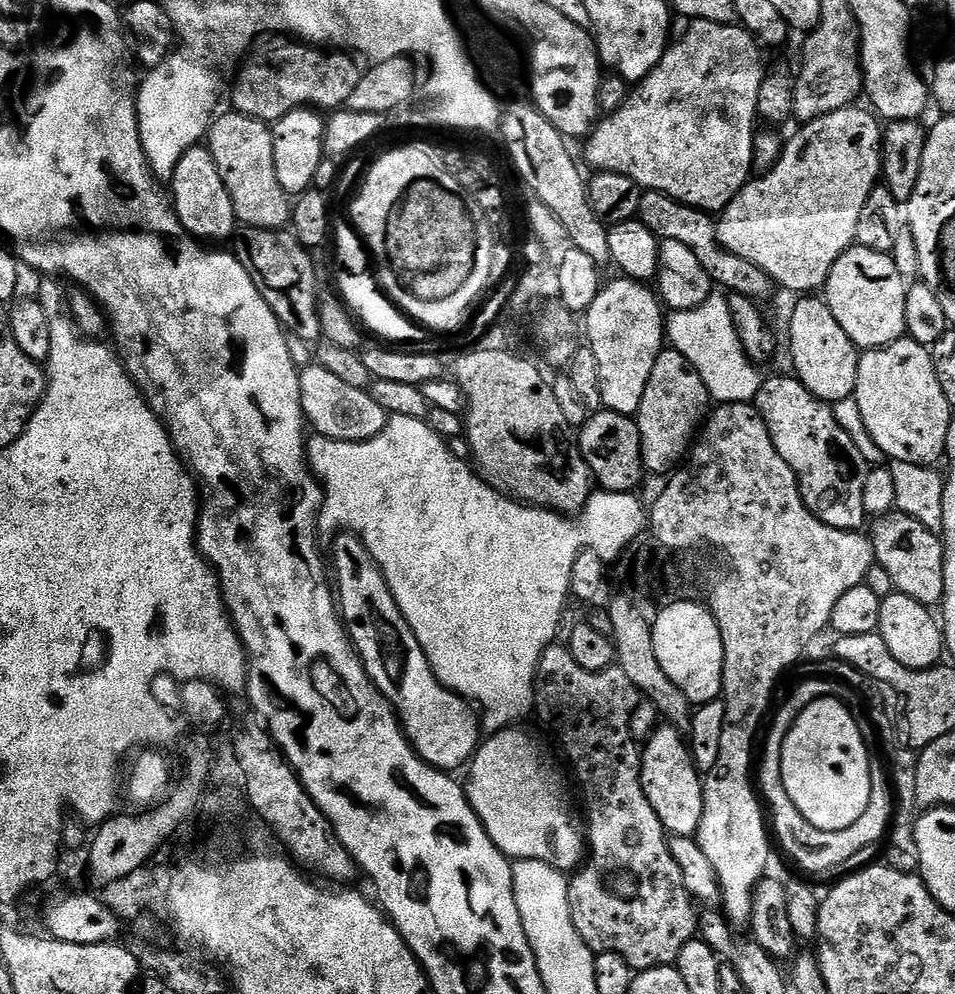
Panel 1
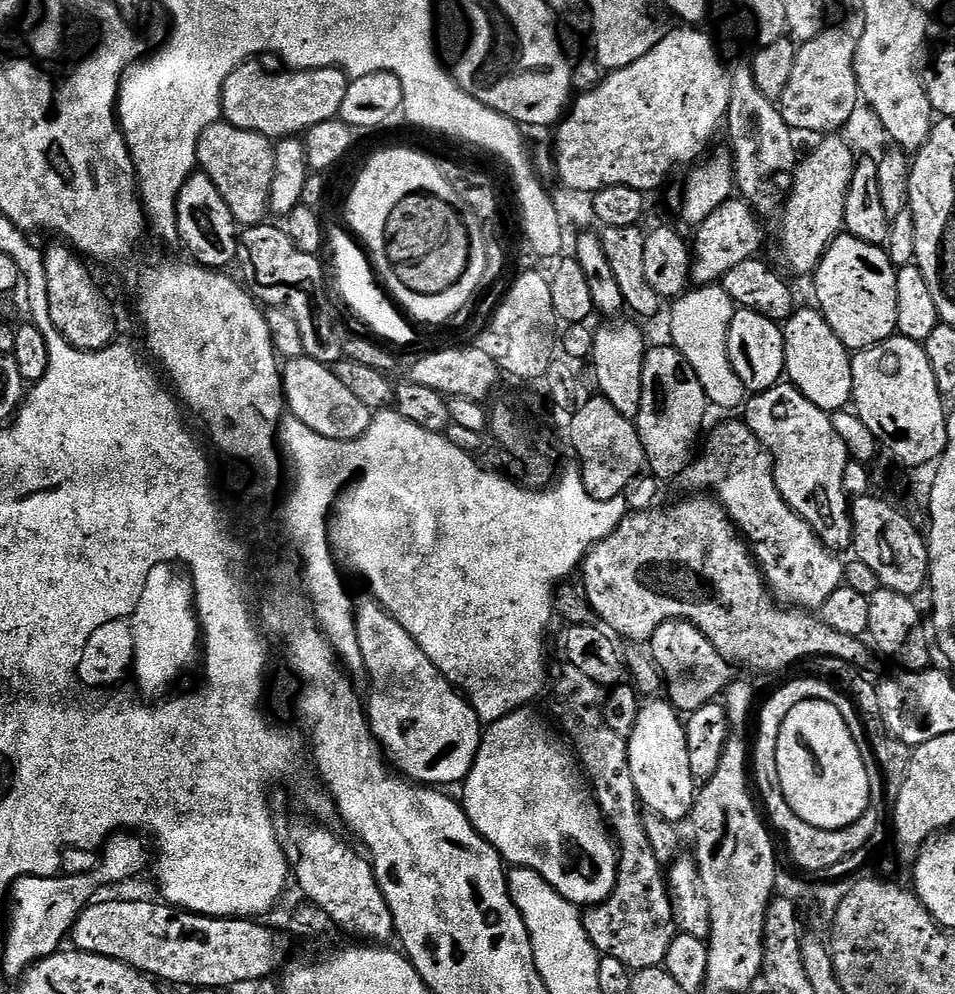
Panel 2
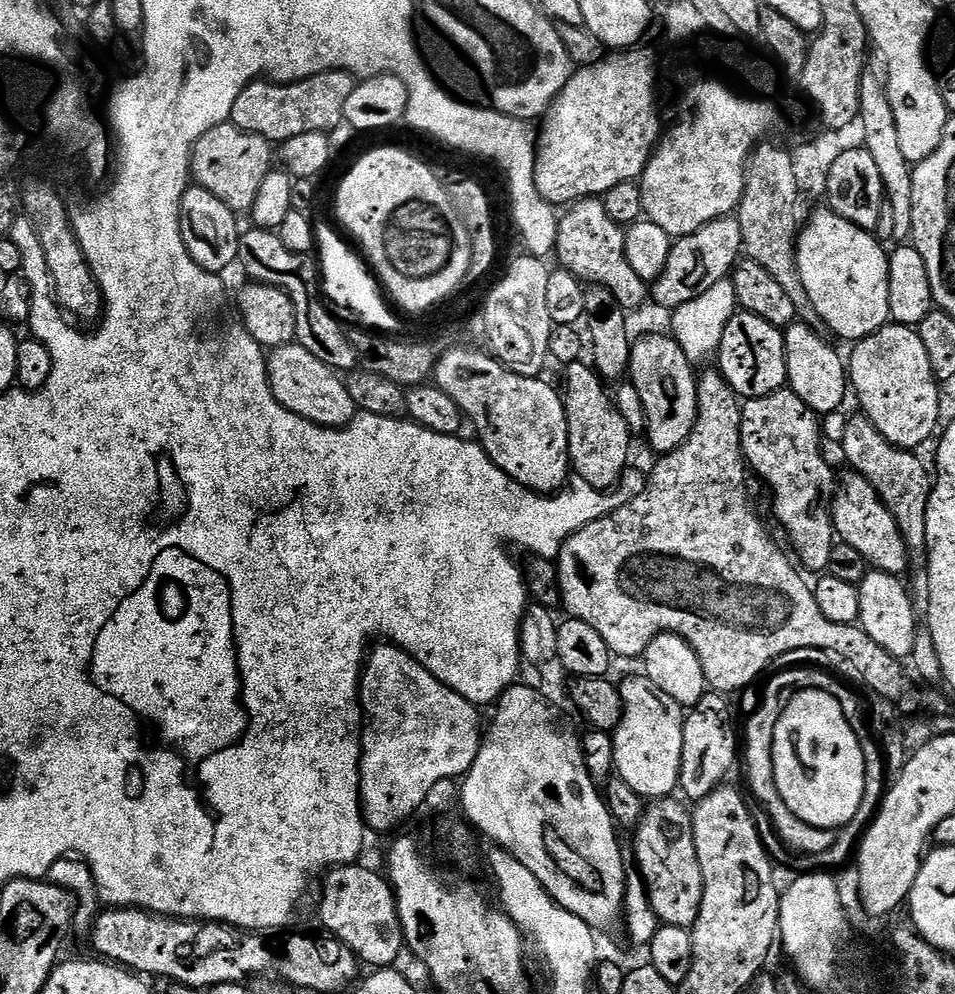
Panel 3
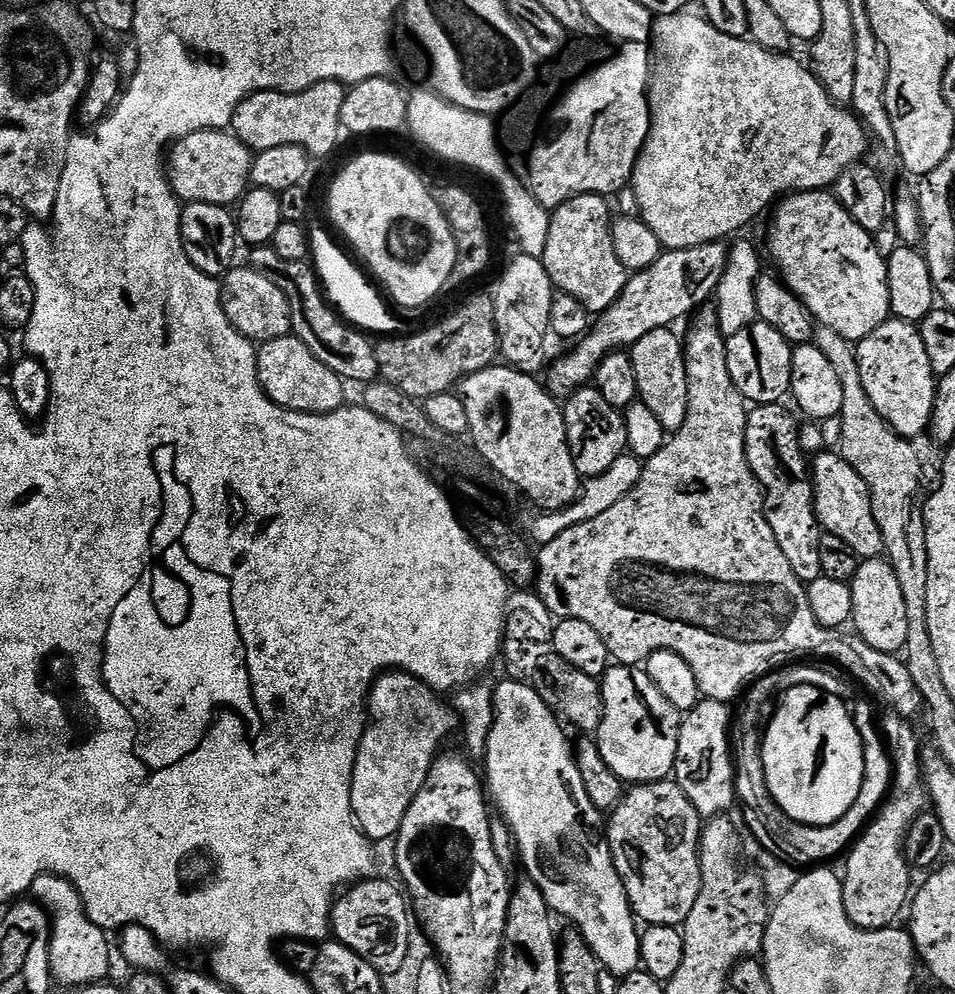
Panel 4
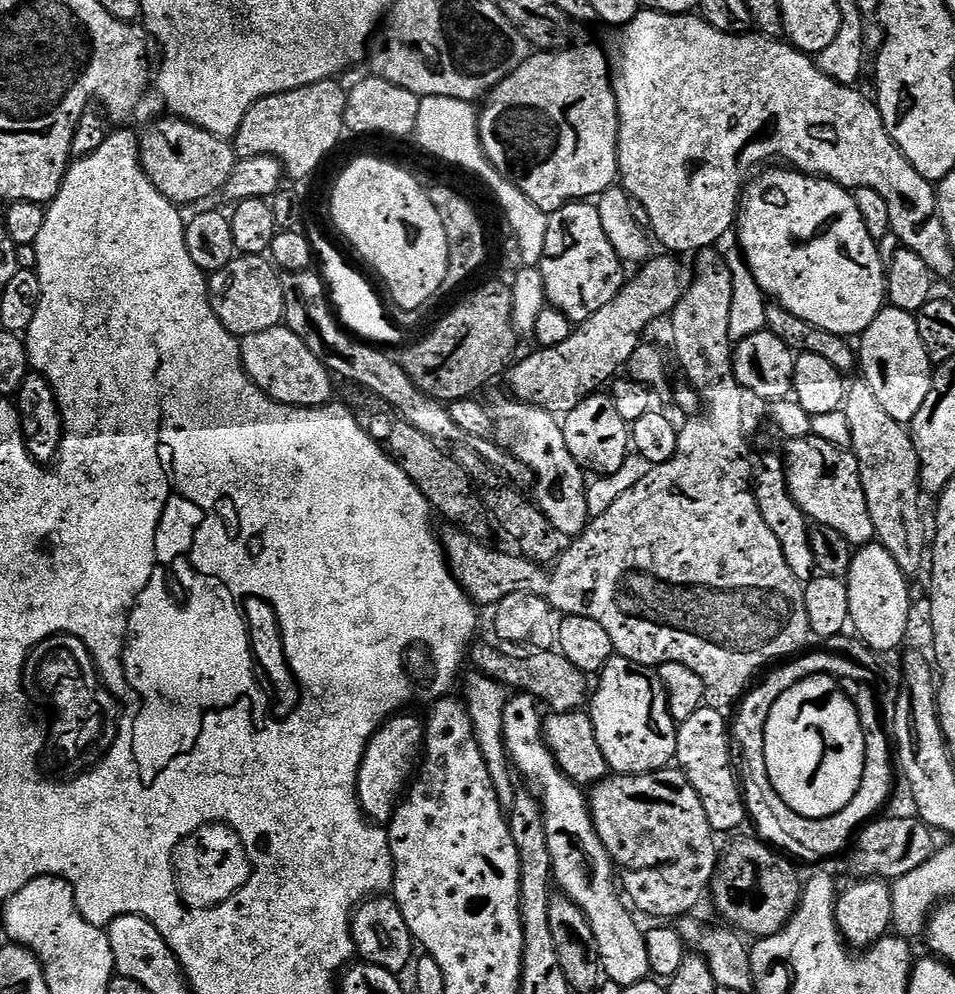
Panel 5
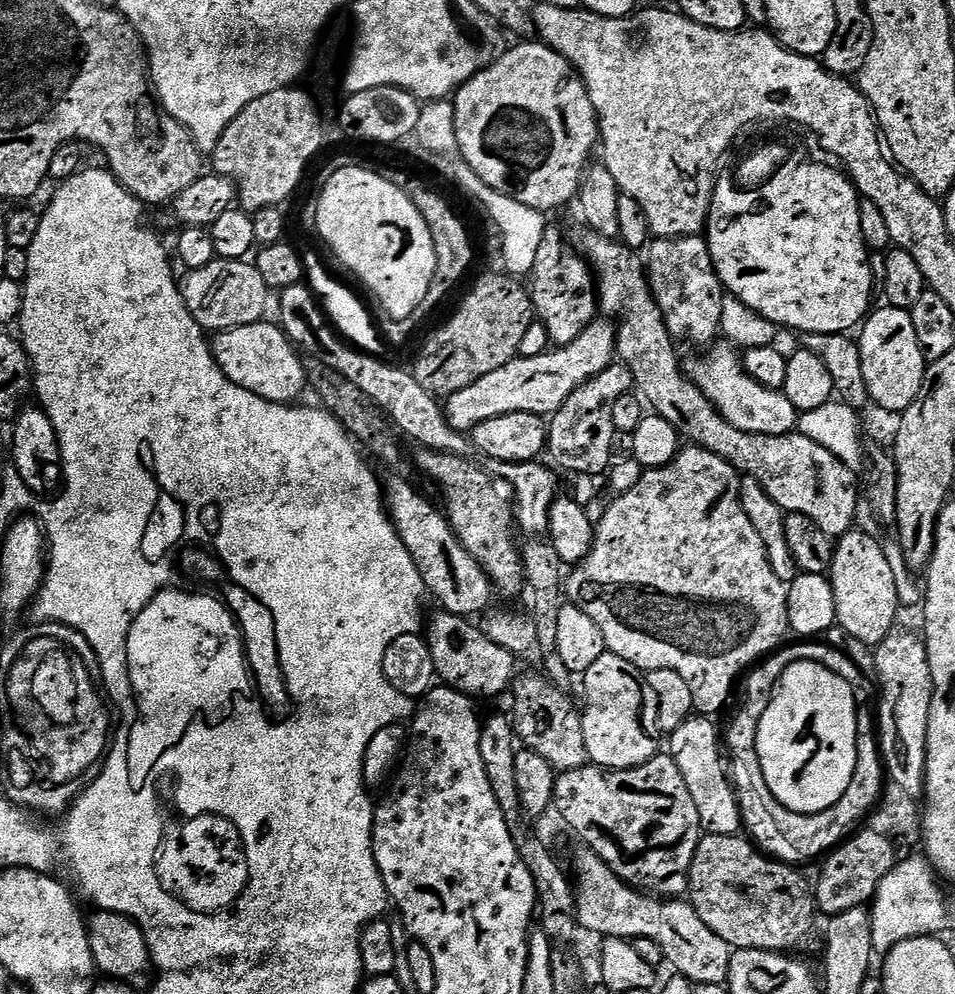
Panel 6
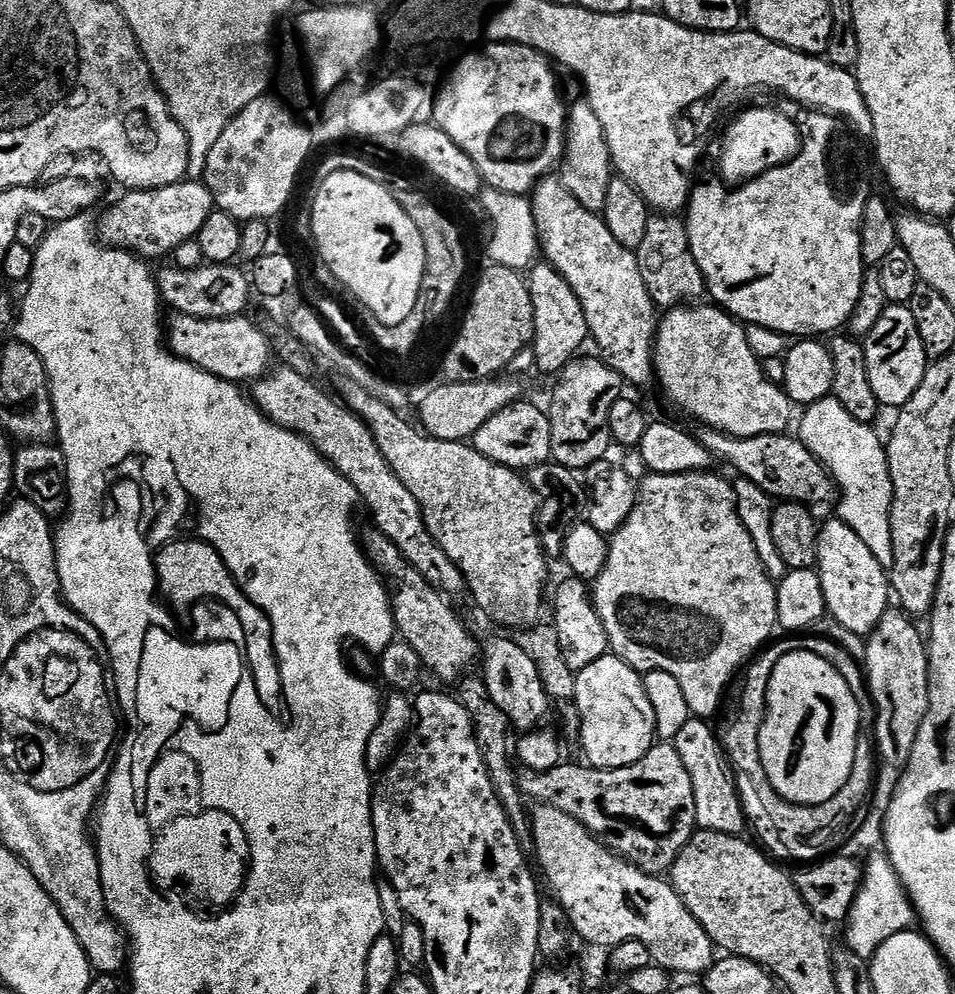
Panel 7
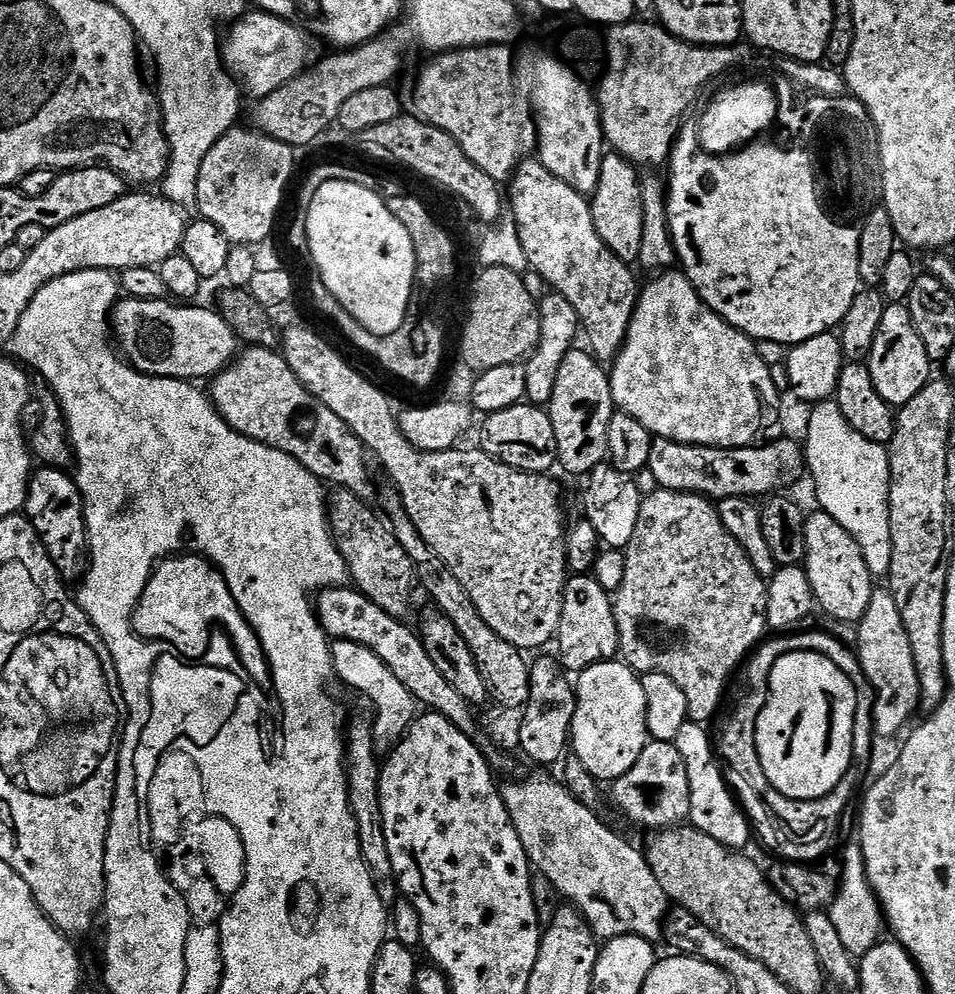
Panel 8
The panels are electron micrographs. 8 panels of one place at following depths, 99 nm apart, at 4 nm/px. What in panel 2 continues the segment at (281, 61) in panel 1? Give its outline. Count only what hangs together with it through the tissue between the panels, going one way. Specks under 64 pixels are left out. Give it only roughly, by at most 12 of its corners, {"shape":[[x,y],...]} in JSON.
{"shape":[[259,59],[222,86],[223,119],[273,142],[335,120],[341,68],[271,72]]}

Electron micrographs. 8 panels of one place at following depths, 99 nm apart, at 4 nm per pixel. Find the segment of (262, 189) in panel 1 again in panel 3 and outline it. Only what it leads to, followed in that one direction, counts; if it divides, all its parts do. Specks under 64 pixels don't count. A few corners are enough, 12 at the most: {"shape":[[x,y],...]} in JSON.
{"shape":[[231,122],[199,136],[190,176],[247,213],[274,164]]}

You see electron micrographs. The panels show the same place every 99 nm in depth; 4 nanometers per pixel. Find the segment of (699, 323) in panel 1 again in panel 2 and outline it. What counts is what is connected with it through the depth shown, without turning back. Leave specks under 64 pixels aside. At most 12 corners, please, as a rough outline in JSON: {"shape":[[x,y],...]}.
{"shape":[[719,283],[672,304],[670,344],[709,405],[739,409],[727,332],[738,306]]}

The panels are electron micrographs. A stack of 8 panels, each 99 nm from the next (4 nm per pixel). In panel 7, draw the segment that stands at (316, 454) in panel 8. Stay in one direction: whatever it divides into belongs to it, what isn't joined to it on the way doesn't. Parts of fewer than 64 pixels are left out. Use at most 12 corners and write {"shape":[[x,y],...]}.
{"shape":[[283,366],[256,407],[358,489],[375,527],[449,597],[466,585],[363,420]]}

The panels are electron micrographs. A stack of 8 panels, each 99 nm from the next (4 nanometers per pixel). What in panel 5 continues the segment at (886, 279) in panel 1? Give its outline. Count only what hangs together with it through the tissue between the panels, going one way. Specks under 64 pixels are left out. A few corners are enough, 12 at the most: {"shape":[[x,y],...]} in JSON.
{"shape":[[795,170],[743,189],[765,297],[859,337],[886,268],[849,189]]}

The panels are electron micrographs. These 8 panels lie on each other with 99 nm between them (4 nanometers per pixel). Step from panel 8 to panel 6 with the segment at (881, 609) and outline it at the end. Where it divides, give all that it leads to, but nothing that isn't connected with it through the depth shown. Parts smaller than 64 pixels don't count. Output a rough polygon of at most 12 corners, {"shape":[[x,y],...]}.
{"shape":[[893,627],[875,645],[878,747],[919,797],[932,679],[928,645]]}

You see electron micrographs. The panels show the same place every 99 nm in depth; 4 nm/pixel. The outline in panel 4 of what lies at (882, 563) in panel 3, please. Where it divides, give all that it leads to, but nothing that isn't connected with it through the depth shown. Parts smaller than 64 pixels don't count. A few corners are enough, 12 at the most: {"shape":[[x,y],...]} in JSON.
{"shape":[[832,450],[810,464],[816,518],[866,559],[885,555],[866,482]]}

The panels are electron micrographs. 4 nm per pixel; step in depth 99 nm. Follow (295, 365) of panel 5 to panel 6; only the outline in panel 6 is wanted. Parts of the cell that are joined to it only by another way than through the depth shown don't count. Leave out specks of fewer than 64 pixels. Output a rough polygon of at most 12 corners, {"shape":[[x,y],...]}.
{"shape":[[279,323],[215,333],[216,366],[272,404],[306,392]]}

